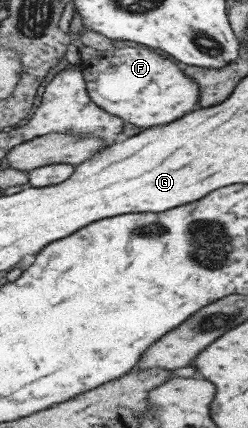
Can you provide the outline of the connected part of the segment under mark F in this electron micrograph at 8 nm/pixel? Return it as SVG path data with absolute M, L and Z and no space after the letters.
M79 45L80 68L86 81L88 97L97 106L114 114L122 121L128 121L136 128L144 129L172 124L180 117L198 109L198 84L186 76L172 59L158 54L146 45L100 51Z

